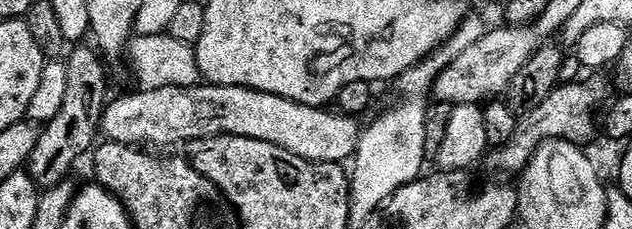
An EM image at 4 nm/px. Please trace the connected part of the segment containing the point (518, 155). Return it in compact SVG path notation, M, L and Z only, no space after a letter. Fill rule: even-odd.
M599 72L592 73L591 78L583 78L580 82L567 82L556 86L547 99L535 110L528 114L516 125L515 135L503 146L492 149L486 155L485 163L491 170L515 170L522 171L527 161L535 154L535 149L550 138L560 138L566 142L587 144L595 134L595 126L591 123L591 110L606 103L612 97L613 86L610 81L603 79L604 75ZM608 97L608 98L607 98ZM607 98L607 99L606 99Z

